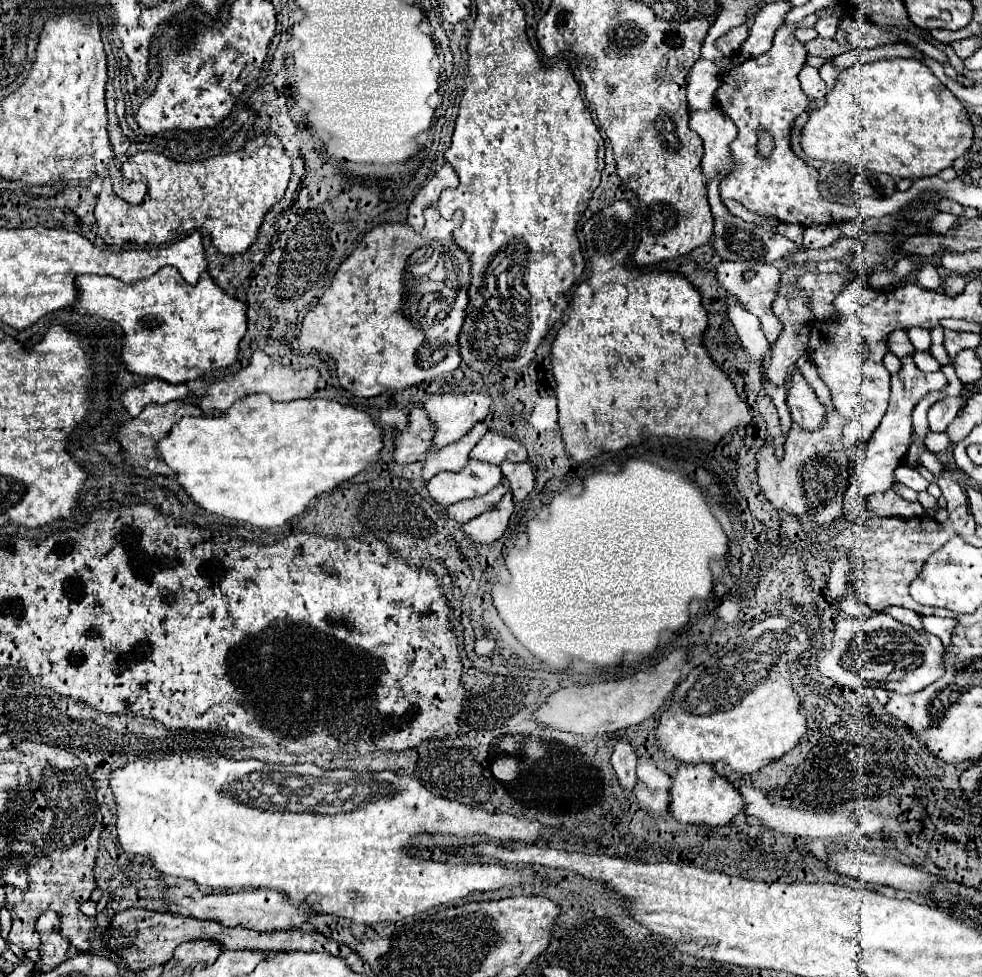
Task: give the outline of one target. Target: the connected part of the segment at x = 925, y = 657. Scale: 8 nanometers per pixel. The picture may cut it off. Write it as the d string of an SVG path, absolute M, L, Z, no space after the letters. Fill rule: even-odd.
M874 613L860 627L856 627L856 655L864 659L864 663L876 663L876 667L888 667L888 675L884 675L886 689L902 689L896 693L916 693L936 679L944 675L944 663L942 663L942 643L936 635L926 631L916 631L910 625L904 625L890 617L888 613ZM900 681L902 687L898 687Z

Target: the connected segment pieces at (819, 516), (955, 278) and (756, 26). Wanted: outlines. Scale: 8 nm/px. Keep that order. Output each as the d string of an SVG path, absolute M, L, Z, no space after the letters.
M836 409L826 411L824 423L814 429L802 429L792 423L782 459L774 455L774 443L766 441L760 451L756 453L758 461L758 483L766 495L766 499L778 509L788 511L792 515L808 515L812 523L842 523L844 517L844 491L848 487L848 455L844 449L844 435L842 435L844 419L838 415Z
M948 275L944 279L942 293L946 297L956 297L956 295L960 295L964 291L964 287L966 287L966 277L962 277L962 275Z
M774 1L774 3L762 5L760 11L754 15L750 37L744 41L744 47L740 49L740 53L746 59L766 53L772 47L772 37L774 37L776 27L784 23L784 17L790 9L792 9L790 1Z

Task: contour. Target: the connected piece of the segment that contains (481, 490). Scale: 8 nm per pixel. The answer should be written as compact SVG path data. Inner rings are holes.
M472 459L458 473L442 471L436 477L432 477L428 489L430 489L430 497L436 503L452 505L456 501L472 499L492 491L500 483L500 479L502 479L502 471L498 465Z

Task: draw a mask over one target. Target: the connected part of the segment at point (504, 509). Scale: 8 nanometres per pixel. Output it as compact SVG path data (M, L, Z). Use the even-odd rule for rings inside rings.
M508 491L492 511L486 511L486 513L474 517L472 521L464 523L462 529L476 543L492 543L502 537L512 513L514 513L514 497Z

